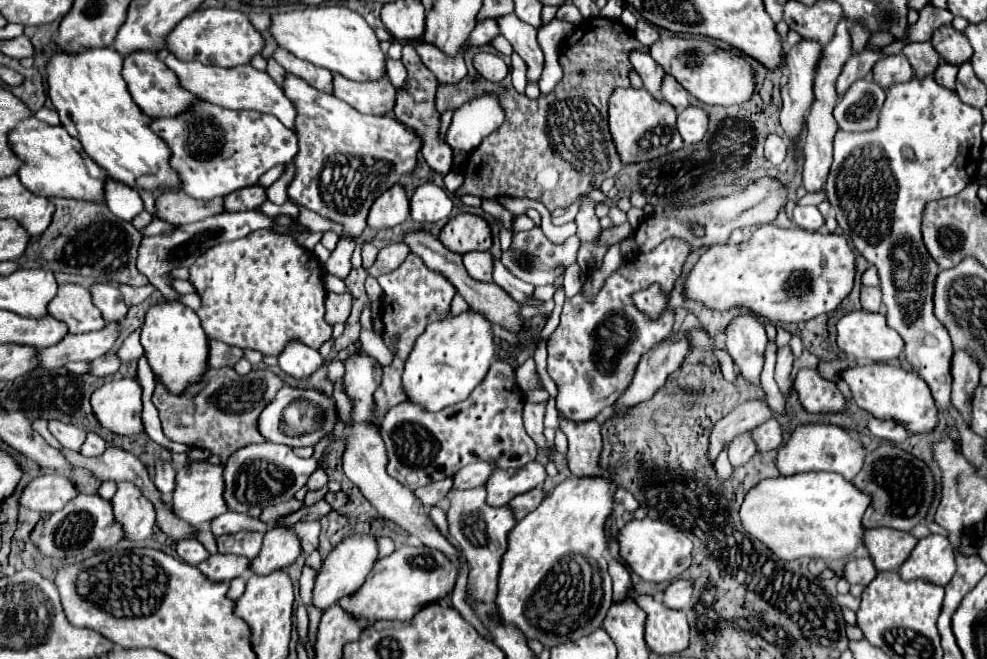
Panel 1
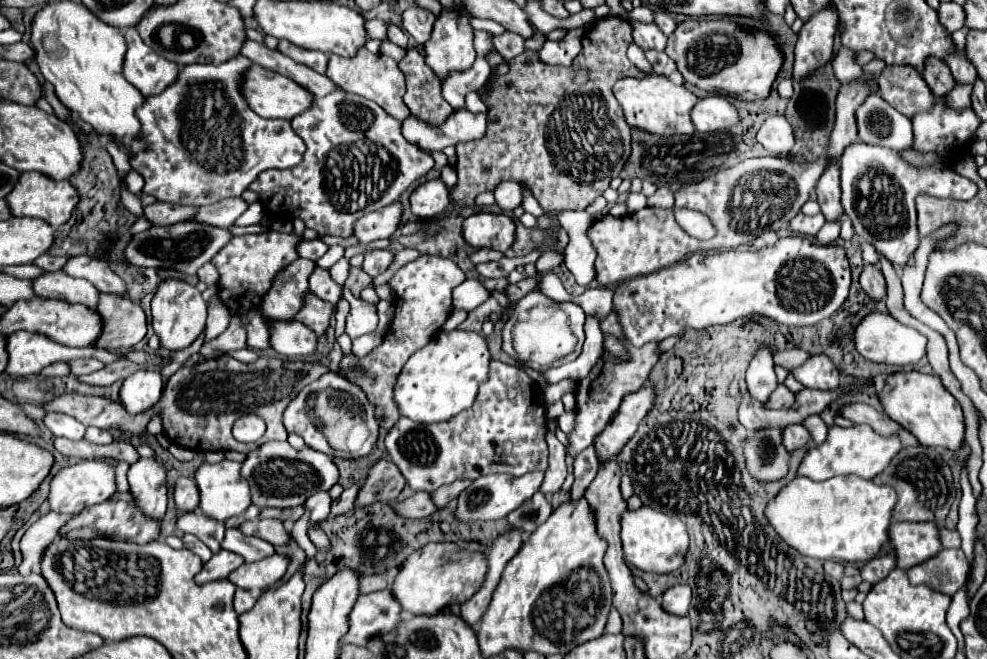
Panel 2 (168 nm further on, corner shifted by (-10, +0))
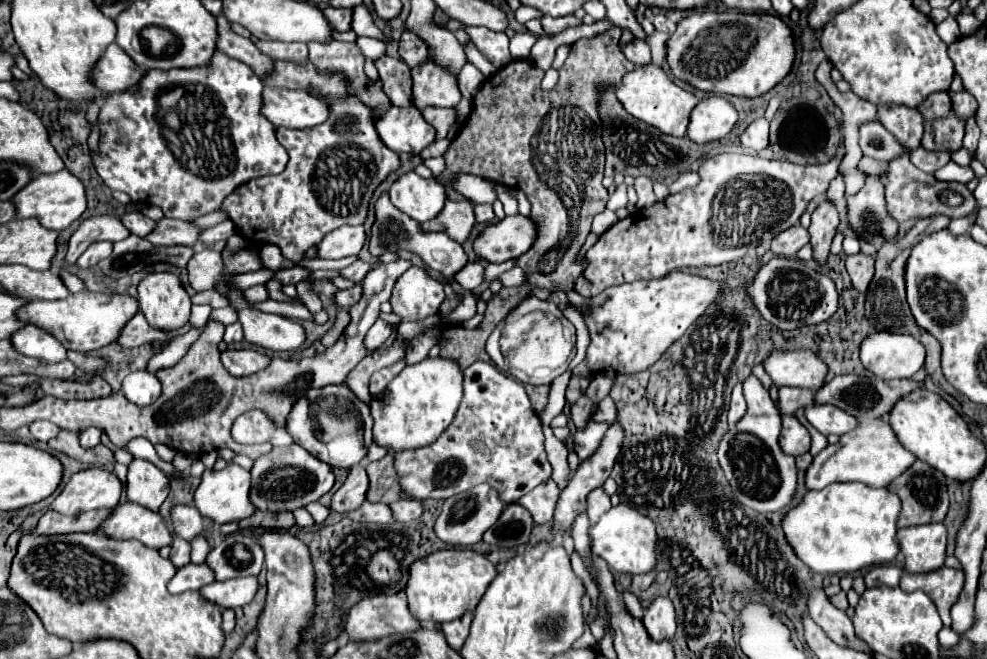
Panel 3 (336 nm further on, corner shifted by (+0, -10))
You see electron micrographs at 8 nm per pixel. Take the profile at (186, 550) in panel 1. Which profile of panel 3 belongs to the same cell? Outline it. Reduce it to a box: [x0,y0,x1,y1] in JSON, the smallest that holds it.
[169,538,191,568]

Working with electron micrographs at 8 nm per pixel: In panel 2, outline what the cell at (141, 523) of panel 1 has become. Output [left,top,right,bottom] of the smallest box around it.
[129,458,167,520]

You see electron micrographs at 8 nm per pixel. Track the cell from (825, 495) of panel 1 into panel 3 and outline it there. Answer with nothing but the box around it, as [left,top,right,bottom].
[783,482,901,574]

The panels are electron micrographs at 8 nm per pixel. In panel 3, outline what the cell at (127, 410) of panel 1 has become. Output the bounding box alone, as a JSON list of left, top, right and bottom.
[121,370,161,406]

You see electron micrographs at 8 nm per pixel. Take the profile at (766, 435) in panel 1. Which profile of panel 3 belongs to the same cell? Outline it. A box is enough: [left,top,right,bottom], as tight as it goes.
[779,416,811,456]

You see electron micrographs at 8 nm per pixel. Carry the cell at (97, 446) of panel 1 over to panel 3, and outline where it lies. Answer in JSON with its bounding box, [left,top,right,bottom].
[81,428,101,448]

